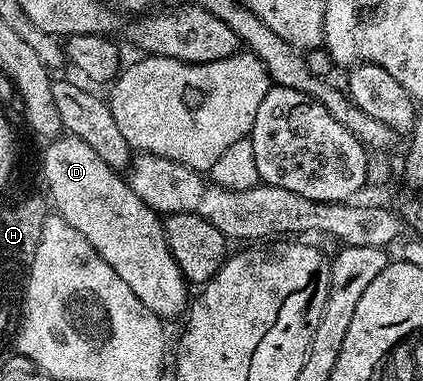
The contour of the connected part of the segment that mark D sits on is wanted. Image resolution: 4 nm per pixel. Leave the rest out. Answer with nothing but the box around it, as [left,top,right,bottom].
[42,136,188,320]

